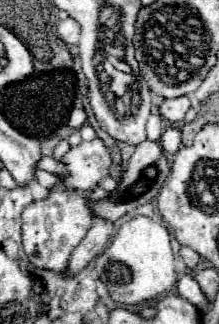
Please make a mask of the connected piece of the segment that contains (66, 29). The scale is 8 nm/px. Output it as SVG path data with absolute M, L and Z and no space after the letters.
M65 18L65 20L61 20L59 24L57 24L57 34L59 34L59 38L65 42L65 44L69 44L69 46L75 46L75 44L79 44L79 24L73 20L73 18Z

